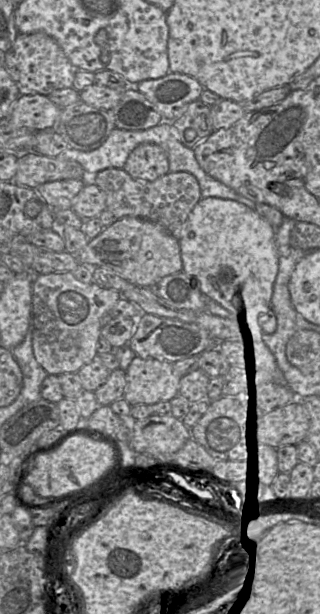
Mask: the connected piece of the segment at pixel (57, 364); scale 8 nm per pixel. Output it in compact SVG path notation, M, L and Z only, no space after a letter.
M71 271L36 274L32 281L31 337L37 362L51 375L77 373L99 353L101 318L122 298L119 291L78 280Z

